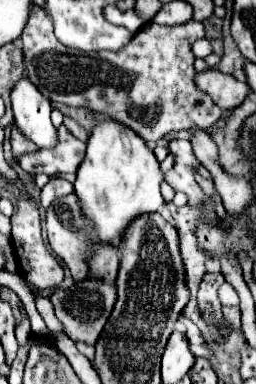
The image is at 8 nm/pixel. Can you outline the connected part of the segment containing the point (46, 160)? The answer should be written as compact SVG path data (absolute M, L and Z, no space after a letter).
M60 125L58 127L58 143L52 149L38 149L28 153L28 157L17 159L22 171L36 173L58 173L58 171L78 171L80 163L86 155L86 143L74 139L70 131Z

